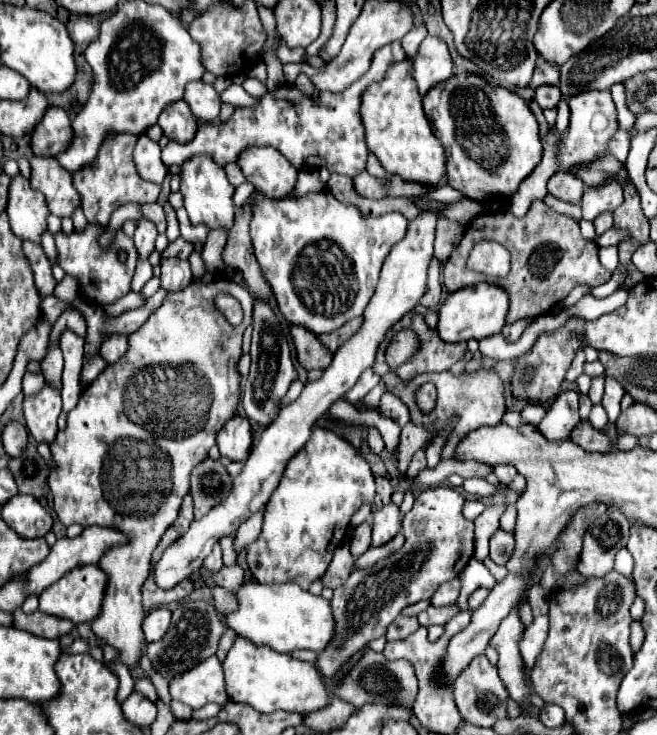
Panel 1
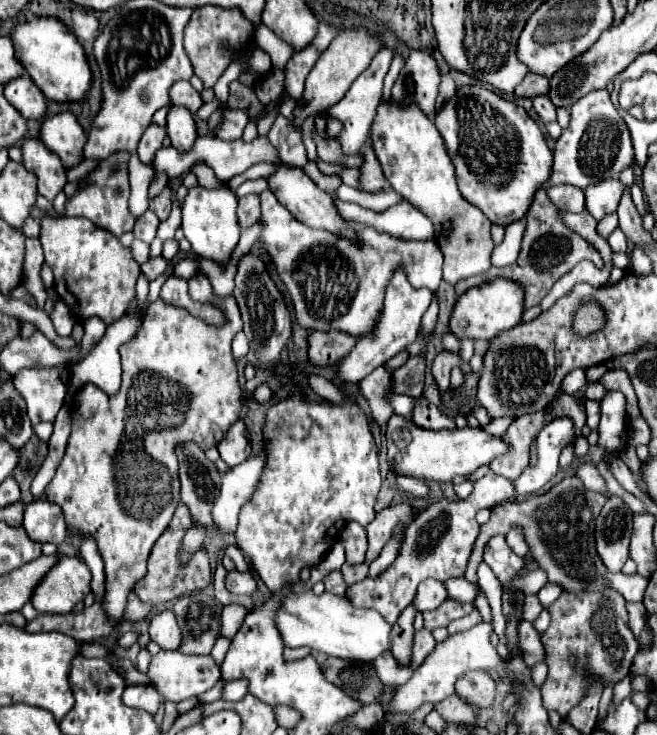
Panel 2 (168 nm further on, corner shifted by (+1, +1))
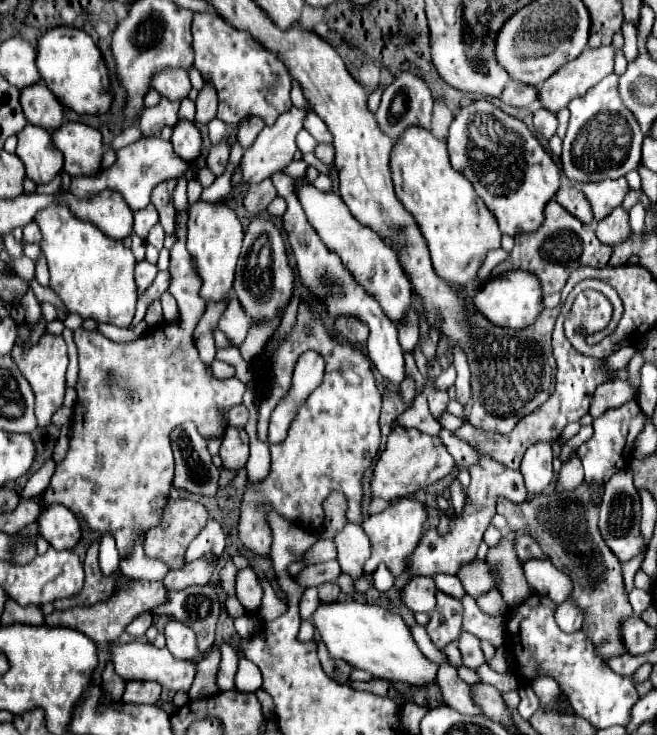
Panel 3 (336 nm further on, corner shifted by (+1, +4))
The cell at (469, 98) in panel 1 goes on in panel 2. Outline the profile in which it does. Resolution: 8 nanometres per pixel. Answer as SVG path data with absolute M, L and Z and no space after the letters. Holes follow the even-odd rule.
M464 86L450 104L438 110L436 128L456 168L462 196L480 208L492 224L504 226L524 218L536 190L548 182L552 168L552 150L526 110L482 86Z

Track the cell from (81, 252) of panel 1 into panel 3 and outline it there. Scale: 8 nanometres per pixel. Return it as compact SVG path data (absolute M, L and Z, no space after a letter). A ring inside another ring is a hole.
M64 205L42 209L36 223L42 231L40 247L50 269L50 289L62 299L66 309L82 319L128 327L138 301L132 251L122 241L106 237L96 225L76 219Z

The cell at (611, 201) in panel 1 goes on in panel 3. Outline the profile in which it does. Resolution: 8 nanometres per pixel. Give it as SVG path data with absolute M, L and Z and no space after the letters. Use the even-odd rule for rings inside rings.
M610 179L610 181L600 181L600 183L584 183L582 191L586 195L586 199L592 205L594 211L594 219L604 219L606 215L612 213L612 209L616 209L624 195L628 193L628 183L626 179Z

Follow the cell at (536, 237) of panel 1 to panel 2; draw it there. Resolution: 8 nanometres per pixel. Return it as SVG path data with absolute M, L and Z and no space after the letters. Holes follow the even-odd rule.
M540 190L536 194L536 198L534 198L534 204L530 206L528 216L526 216L526 232L524 232L524 238L522 238L518 260L514 264L506 266L506 268L490 268L484 274L460 280L456 284L456 292L464 294L468 288L478 286L482 282L488 282L488 280L492 280L496 276L498 278L510 278L510 280L516 280L516 282L520 282L524 286L524 290L526 290L524 306L532 308L532 306L538 306L542 302L542 298L550 292L550 288L556 284L556 280L560 276L564 276L566 272L570 272L580 260L592 260L596 264L596 268L604 266L598 250L562 222L556 206L550 202L546 192Z

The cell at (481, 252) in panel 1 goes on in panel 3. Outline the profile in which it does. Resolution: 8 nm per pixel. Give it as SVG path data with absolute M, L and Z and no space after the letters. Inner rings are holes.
M420 125L408 127L392 147L390 171L392 171L392 181L394 181L394 187L396 187L396 195L400 197L400 203L414 215L420 231L424 233L436 275L442 277L444 281L452 283L452 285L458 285L458 287L474 281L476 271L480 269L486 253L490 249L500 247L502 233L498 231L498 223L492 217L492 213L486 209L482 199L474 193L474 187L470 185L470 181L466 177L462 177L450 165L446 141L436 139L432 135L432 131L428 131Z

